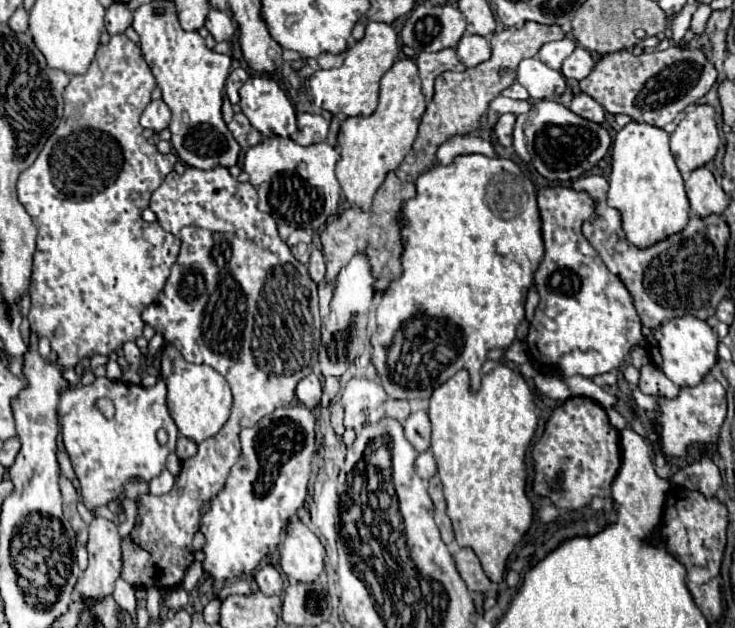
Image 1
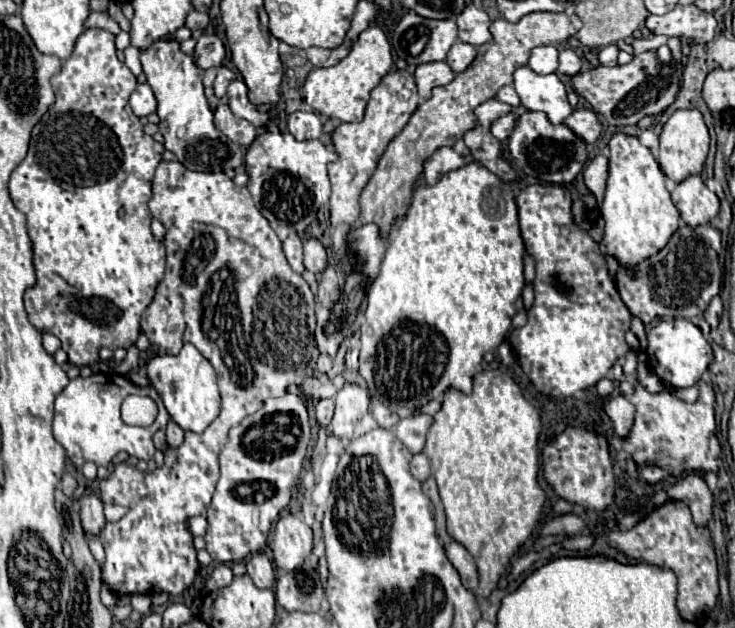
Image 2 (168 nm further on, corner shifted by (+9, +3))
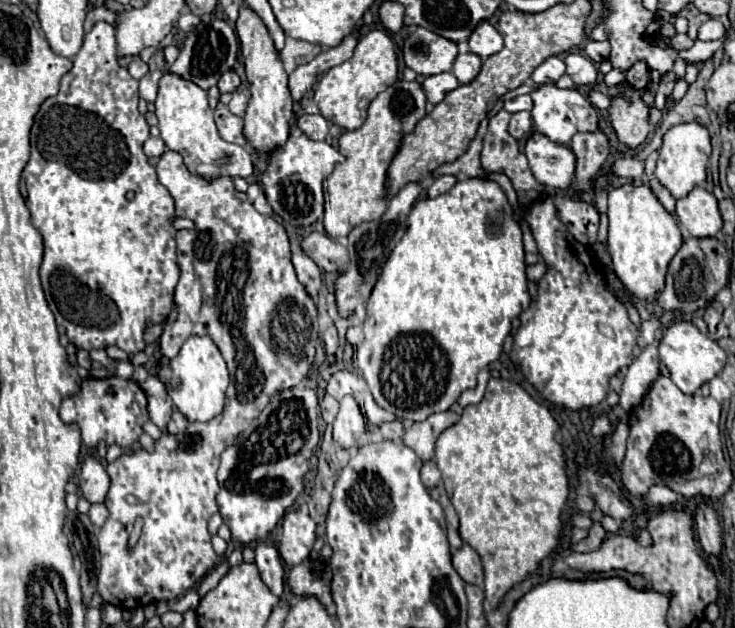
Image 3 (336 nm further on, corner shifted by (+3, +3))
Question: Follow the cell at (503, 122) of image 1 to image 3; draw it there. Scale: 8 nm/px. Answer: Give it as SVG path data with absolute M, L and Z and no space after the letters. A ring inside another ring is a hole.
M516 112L516 114L512 114L508 132L516 140L522 140L524 136L528 136L532 132L532 116L530 116L530 112Z

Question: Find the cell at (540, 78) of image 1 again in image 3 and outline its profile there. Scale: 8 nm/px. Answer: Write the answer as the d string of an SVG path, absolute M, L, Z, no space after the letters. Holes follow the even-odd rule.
M544 84L544 86L538 86L538 90L532 92L530 96L534 100L534 108L532 108L534 128L536 128L536 132L548 136L552 142L568 146L574 134L598 130L598 112L590 104L590 100L584 98L580 92L560 90L554 84Z

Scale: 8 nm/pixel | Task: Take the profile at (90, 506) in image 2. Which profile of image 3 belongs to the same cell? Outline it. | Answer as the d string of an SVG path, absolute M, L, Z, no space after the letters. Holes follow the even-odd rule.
M88 454L82 462L80 470L80 480L78 486L88 502L104 502L108 486L110 486L110 476L106 472L104 462L98 456Z

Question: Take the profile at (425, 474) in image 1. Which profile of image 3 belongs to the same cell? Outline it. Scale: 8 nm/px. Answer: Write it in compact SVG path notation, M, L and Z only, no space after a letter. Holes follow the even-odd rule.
M432 460L424 462L424 466L422 466L422 482L424 482L424 486L428 490L432 490L432 488L436 488L440 484L440 470L438 470L436 462L432 462Z

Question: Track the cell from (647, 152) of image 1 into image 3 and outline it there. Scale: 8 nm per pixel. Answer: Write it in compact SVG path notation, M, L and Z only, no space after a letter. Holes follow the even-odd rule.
M626 184L608 192L608 218L608 254L616 276L632 296L654 302L664 288L668 264L682 246L674 216L664 210L648 186Z

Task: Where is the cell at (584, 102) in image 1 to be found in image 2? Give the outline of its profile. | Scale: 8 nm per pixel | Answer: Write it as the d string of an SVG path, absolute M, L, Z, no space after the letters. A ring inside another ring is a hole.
M574 108L574 112L564 120L564 124L570 130L574 130L578 136L586 138L586 142L590 142L590 144L598 140L600 130L602 130L598 116L590 108Z

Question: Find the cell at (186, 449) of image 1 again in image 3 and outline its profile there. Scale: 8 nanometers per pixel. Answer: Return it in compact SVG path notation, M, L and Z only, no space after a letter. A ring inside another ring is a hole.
M174 410L174 412L172 412L172 420L168 422L168 432L170 432L170 434L184 432L184 430L186 430L186 426L188 426L188 420L186 420L186 416L184 416L182 412Z

